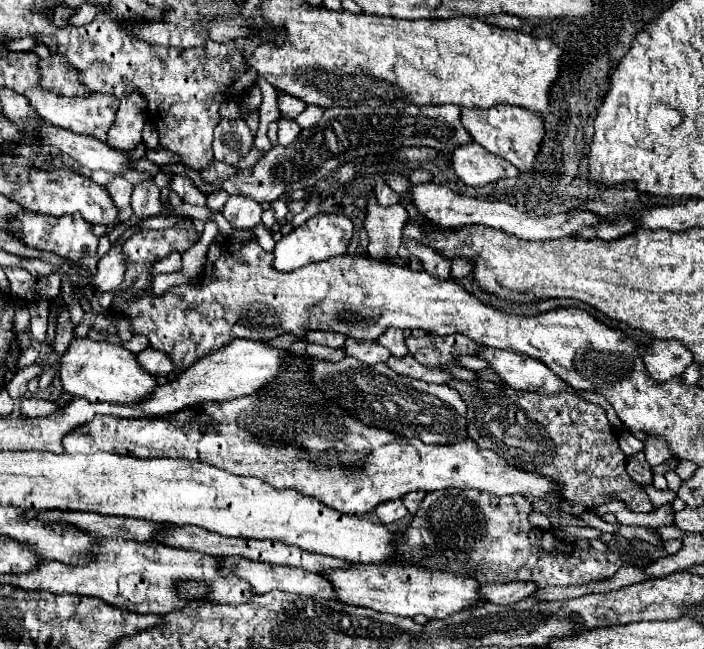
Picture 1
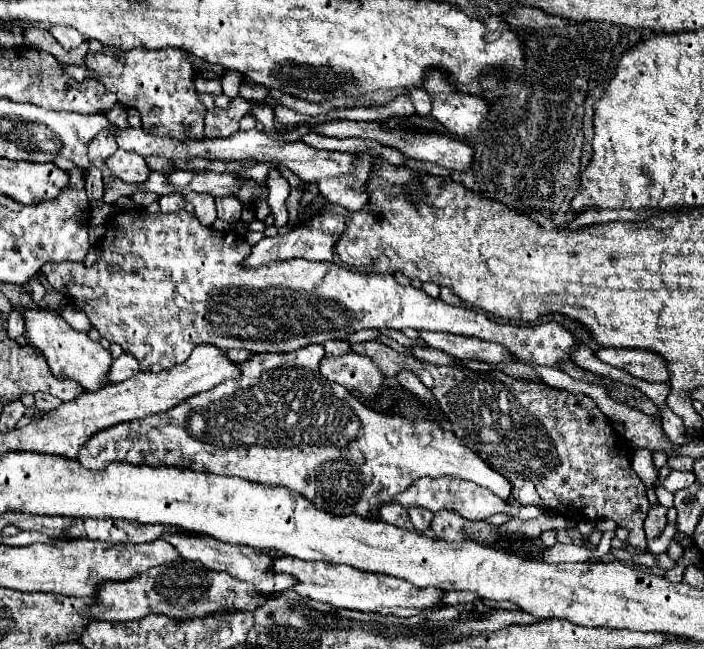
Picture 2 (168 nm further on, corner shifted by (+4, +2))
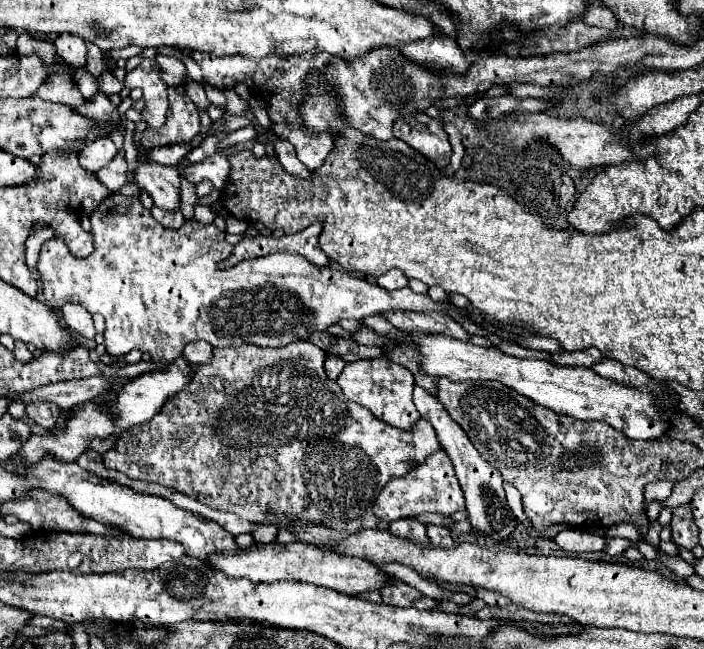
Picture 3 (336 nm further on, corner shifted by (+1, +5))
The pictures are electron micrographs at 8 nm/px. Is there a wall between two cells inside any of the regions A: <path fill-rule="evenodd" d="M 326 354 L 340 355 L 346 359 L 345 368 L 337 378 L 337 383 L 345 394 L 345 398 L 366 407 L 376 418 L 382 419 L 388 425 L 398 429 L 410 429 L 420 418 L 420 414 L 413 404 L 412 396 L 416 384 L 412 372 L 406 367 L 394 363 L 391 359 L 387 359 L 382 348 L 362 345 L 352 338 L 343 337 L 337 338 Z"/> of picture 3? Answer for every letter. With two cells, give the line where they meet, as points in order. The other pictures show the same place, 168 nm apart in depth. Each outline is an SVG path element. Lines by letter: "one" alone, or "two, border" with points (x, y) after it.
A: two, border (384, 356), (358, 358), (346, 362)

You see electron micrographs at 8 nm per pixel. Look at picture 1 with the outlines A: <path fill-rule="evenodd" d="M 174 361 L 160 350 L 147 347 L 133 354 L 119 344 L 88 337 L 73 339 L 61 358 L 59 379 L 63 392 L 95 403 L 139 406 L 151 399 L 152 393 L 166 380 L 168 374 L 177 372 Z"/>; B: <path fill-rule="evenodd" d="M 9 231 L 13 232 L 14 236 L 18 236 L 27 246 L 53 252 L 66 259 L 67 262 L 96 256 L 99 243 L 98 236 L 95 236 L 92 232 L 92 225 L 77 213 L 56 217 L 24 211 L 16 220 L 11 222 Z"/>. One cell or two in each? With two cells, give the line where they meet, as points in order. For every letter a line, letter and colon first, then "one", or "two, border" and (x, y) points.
A: two, border (137, 354), (139, 363), (160, 381)
B: one

